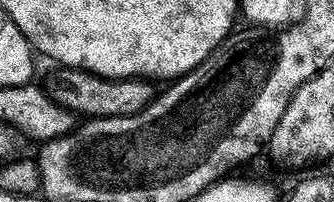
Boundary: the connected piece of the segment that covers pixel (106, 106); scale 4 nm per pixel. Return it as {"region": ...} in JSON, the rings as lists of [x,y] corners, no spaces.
{"region":[[[63,66],[55,70],[57,72],[50,73],[45,80],[42,80],[44,91],[50,93],[59,104],[84,118],[138,114],[146,110],[146,106],[150,106],[152,99],[158,95],[158,88],[155,88],[157,85],[151,79],[142,76],[106,78],[81,68]]]}

